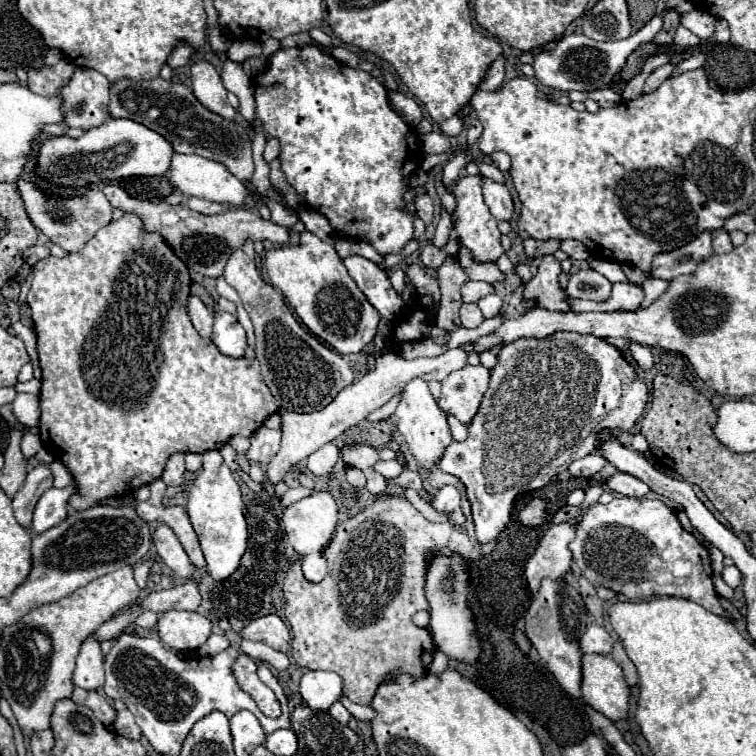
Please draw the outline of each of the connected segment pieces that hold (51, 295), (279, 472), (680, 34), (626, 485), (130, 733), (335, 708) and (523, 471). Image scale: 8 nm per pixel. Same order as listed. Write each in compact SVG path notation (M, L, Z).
M124 213L118 221L110 221L102 227L78 253L68 253L62 259L46 257L34 265L32 271L32 287L28 291L26 303L30 307L30 317L34 323L36 339L38 339L38 357L42 367L42 391L40 391L40 439L48 451L52 451L54 459L62 461L64 467L72 473L76 483L76 493L70 497L70 507L76 511L90 509L108 497L122 497L136 491L140 485L148 485L162 477L166 459L174 453L204 453L208 449L220 449L228 443L230 437L242 435L250 437L256 429L262 427L270 415L280 411L280 403L272 397L270 389L264 385L260 377L260 365L256 359L240 357L232 359L222 355L210 339L204 339L194 329L186 301L190 297L190 273L186 265L172 253L172 247L160 237L160 233L148 233L144 223L136 213Z
M380 321L378 325L378 333L374 337L374 345L376 345L376 351L374 351L374 357L376 357L376 369L372 373L366 373L364 377L360 377L356 383L348 385L346 389L342 389L336 399L326 405L324 409L318 409L314 413L284 413L280 415L282 419L282 447L278 451L278 455L268 463L266 467L266 475L272 483L278 483L286 477L286 473L300 461L304 461L308 455L312 455L314 451L318 451L322 445L326 445L328 441L334 441L340 433L344 433L348 427L352 425L358 425L362 419L366 419L366 415L378 407L382 407L384 403L388 403L398 391L404 389L404 385L416 377L424 379L424 381L444 381L452 371L458 371L462 369L466 363L468 363L468 353L462 349L462 347L456 347L456 349L448 349L446 353L438 355L438 357L420 357L420 359L404 359L400 355L396 355L392 349L390 349L390 321Z
M678 27L676 35L674 35L674 43L680 45L680 47L694 47L700 43L700 37L696 37L692 31L688 31L686 27Z
M614 473L608 481L606 481L606 487L610 491L616 491L620 495L626 495L626 497L644 497L650 493L650 487L644 485L640 479L632 477L632 475L626 475L626 473Z
M128 709L116 711L116 719L114 719L114 731L120 733L122 737L130 737L130 739L140 739L142 731L136 725L132 713L128 713Z
M336 701L332 707L330 707L330 715L340 723L340 725L348 725L348 721L350 721L350 713L348 713L348 709L340 703L340 701Z
M554 333L552 337L546 337L546 339L520 339L520 341L514 341L514 343L506 343L500 347L500 355L498 355L498 365L492 369L492 377L490 377L490 387L480 403L480 409L476 413L476 417L472 419L472 423L468 425L468 439L464 443L458 443L458 441L452 441L444 453L444 457L440 459L438 463L438 469L444 471L444 473L450 473L454 477L458 477L464 487L466 487L466 497L470 501L470 507L472 507L472 519L474 519L474 529L476 529L476 539L480 543L488 543L492 539L498 537L498 533L510 523L510 515L512 515L512 507L514 507L514 499L516 495L520 493L526 493L526 491L534 491L534 489L542 489L544 485L548 485L552 479L558 477L558 473L566 471L568 465L574 461L574 459L580 459L580 457L586 457L588 453L592 453L598 445L598 439L596 439L596 433L604 427L610 427L614 431L614 435L618 437L620 433L628 431L634 427L636 419L644 413L644 407L646 407L646 401L648 401L648 389L646 385L636 377L632 365L622 357L622 353L608 345L604 339L600 337L594 337L594 335L580 335L580 333Z

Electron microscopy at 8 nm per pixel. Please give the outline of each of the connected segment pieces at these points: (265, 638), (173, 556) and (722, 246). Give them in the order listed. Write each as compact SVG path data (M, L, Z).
M264 615L250 625L246 625L240 631L242 639L252 639L252 641L262 641L282 653L288 651L290 647L290 631L286 623L278 615Z
M158 525L152 539L154 539L154 547L156 547L158 555L172 569L174 575L184 577L184 579L194 575L196 567L190 563L184 547L180 545L178 537L174 535L174 531L168 525Z
M720 229L716 235L714 235L714 253L730 253L734 249L732 241L730 241L730 235Z

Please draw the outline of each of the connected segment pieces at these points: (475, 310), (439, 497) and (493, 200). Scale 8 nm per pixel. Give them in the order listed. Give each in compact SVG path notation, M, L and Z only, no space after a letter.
M476 303L462 305L459 311L459 318L460 323L462 323L464 327L478 327L478 325L484 321L482 311L480 311L480 307L478 307Z
M452 485L442 487L442 489L436 493L436 497L434 497L434 501L432 501L432 507L434 507L438 513L450 513L450 511L458 509L458 507L460 507L460 493L458 493L458 489L452 487Z
M482 179L482 189L484 189L484 199L486 205L490 207L490 213L498 219L498 221L510 221L514 215L514 203L510 197L510 191L506 185L494 183L490 179Z

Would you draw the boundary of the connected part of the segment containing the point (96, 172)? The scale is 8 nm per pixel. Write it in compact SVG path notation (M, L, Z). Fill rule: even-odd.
M110 119L100 127L86 131L82 137L46 139L38 153L38 175L54 185L86 187L96 181L114 181L122 177L154 177L170 169L174 155L172 145L156 131L128 119Z

